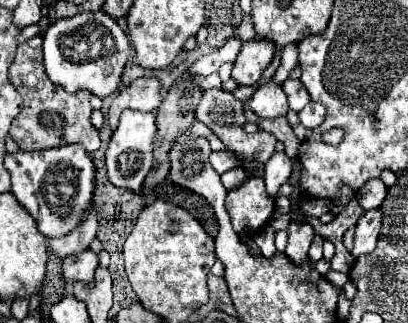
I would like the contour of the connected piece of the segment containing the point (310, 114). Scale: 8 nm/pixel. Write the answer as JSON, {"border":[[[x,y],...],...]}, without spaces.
{"border":[[[309,101],[301,111],[299,111],[299,121],[307,127],[307,129],[315,129],[319,123],[323,123],[325,119],[325,107],[319,103]]]}

